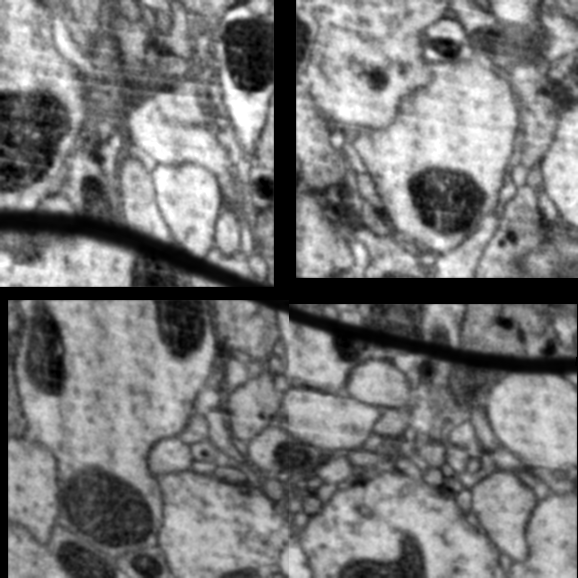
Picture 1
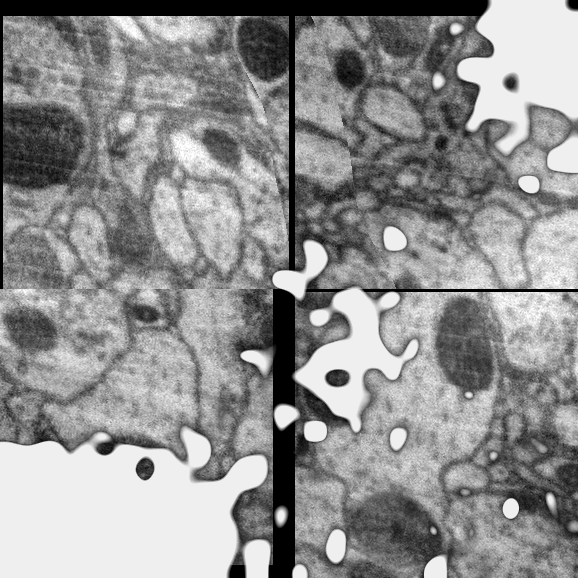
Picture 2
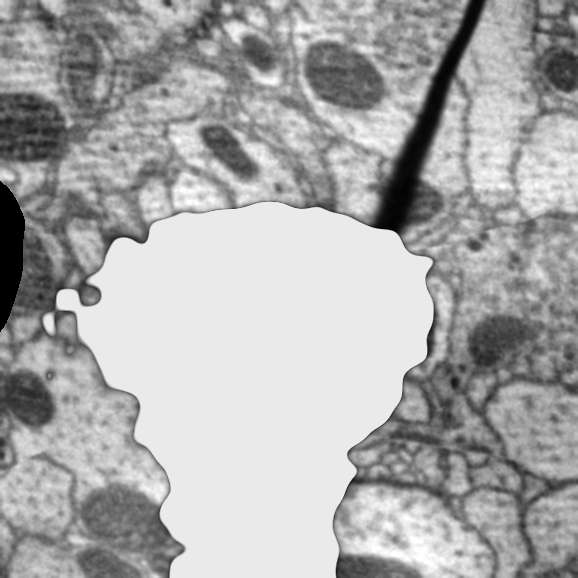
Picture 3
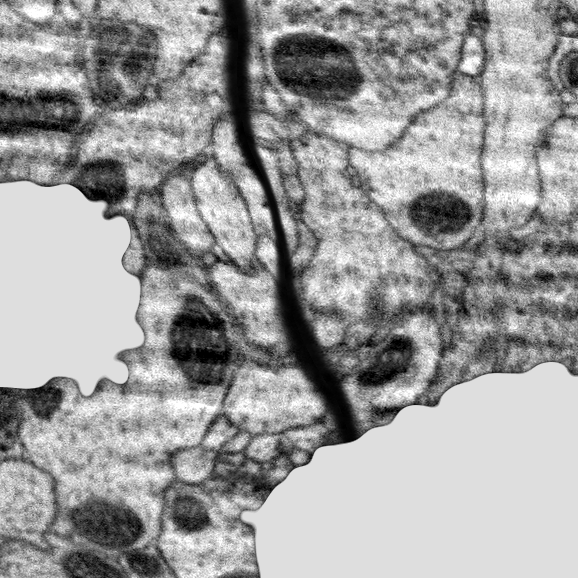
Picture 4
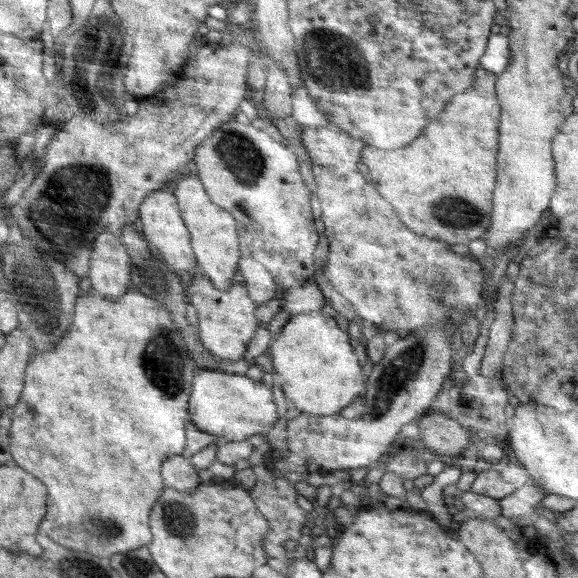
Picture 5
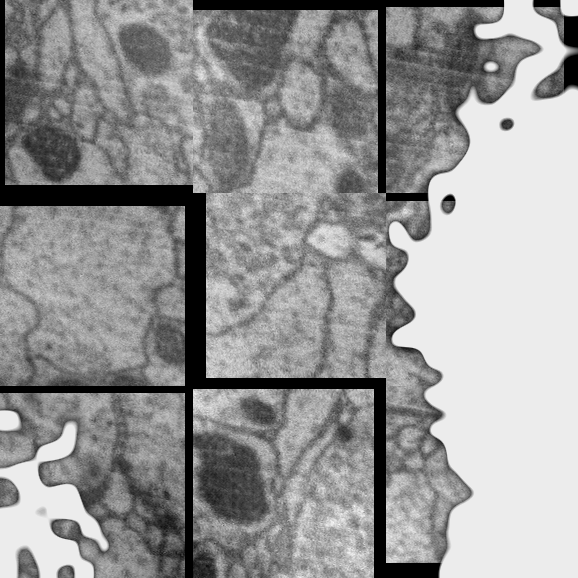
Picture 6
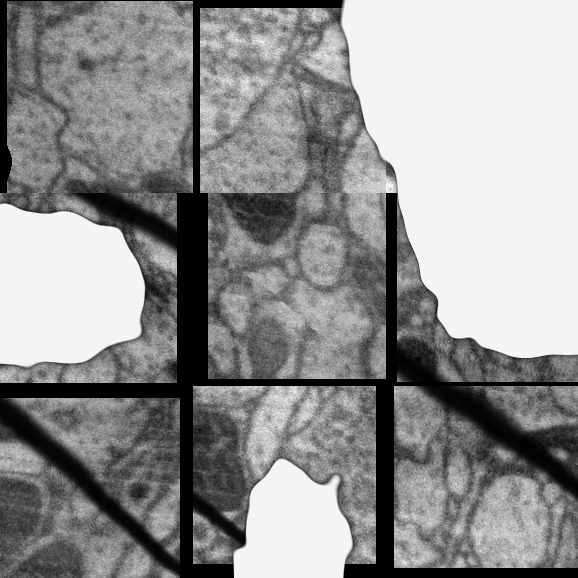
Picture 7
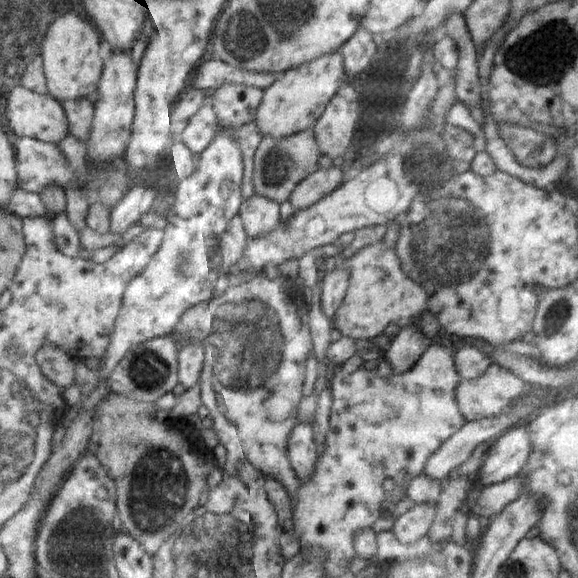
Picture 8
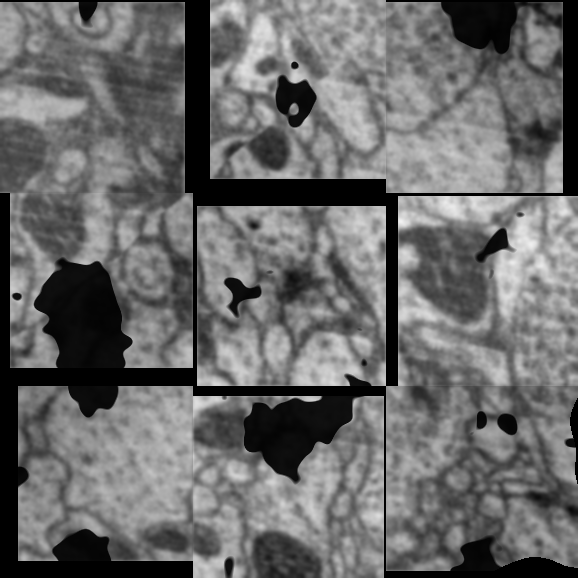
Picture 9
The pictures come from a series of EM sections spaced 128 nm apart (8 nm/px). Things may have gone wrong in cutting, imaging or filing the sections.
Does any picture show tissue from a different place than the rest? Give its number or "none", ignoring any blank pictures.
8

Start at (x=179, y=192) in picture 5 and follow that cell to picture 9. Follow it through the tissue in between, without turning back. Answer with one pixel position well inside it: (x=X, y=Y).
(x=230, y=268)

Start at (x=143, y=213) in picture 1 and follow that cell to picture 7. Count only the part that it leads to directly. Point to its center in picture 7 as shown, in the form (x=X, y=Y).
(x=367, y=223)

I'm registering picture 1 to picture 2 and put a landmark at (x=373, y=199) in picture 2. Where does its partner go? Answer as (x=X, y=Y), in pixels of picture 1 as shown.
(x=375, y=477)

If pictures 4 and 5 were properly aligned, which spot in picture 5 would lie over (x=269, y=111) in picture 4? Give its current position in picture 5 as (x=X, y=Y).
(x=291, y=105)

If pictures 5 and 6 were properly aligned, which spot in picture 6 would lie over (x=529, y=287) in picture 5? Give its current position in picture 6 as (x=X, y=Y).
(x=325, y=483)

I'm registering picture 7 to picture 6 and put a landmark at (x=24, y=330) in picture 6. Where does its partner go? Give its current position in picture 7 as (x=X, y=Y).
(x=58, y=133)

